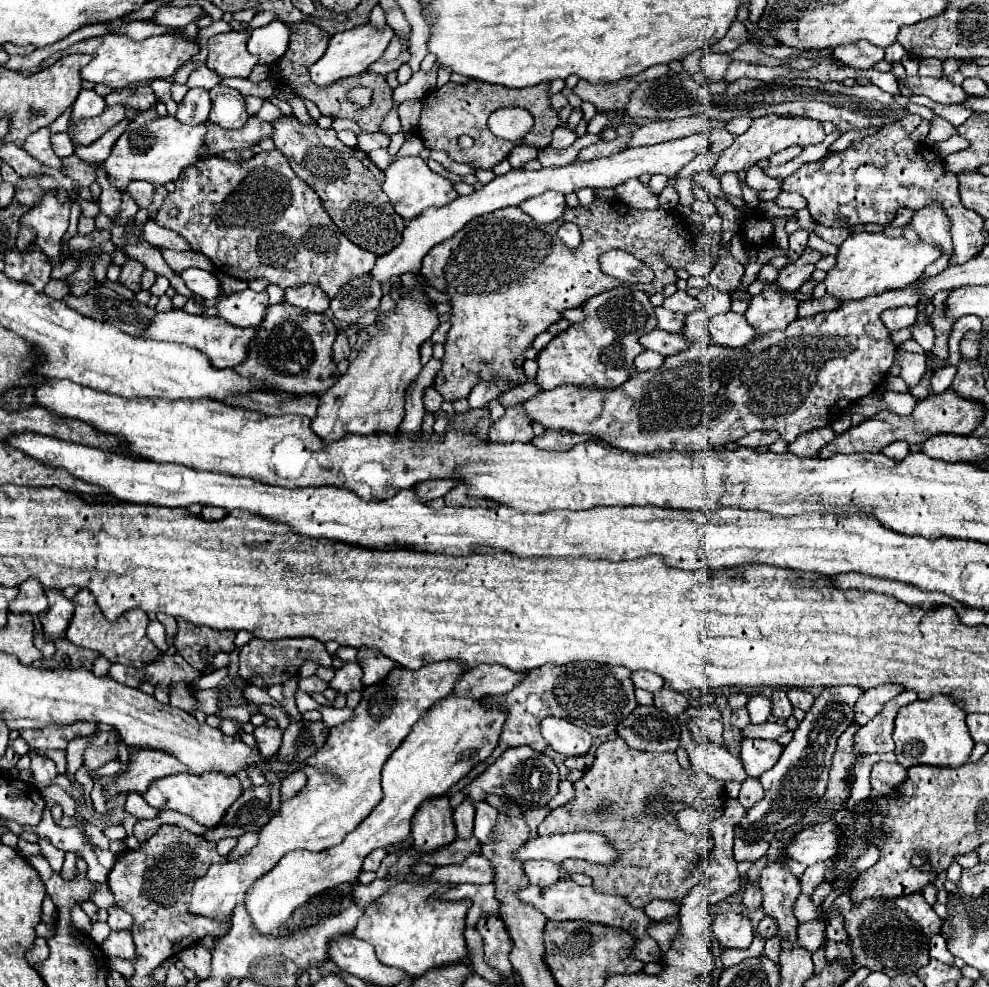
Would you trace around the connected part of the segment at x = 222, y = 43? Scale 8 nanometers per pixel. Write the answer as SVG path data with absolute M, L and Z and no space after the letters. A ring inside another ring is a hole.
M231 30L227 34L217 34L209 38L209 56L207 66L215 70L219 76L235 76L235 78L249 78L253 66L259 58L247 52L247 30Z

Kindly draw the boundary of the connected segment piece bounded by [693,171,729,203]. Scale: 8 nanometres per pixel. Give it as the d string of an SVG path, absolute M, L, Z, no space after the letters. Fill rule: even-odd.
M709 171L700 172L693 176L693 180L698 183L709 194L716 196L718 199L729 203L724 197L724 192L721 188L720 180Z

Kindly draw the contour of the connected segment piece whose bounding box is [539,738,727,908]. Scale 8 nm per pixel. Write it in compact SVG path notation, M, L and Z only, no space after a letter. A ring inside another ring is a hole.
M615 738L603 742L595 752L595 764L583 774L575 786L575 798L567 804L549 812L549 816L539 824L539 836L549 836L557 832L575 832L575 830L591 830L605 834L613 846L619 850L619 862L615 866L591 866L589 862L567 860L563 868L571 872L583 872L593 878L593 886L601 894L623 896L633 908L643 908L655 898L663 900L683 900L683 896L693 890L701 880L711 862L713 836L711 834L687 834L677 826L675 814L687 806L705 812L707 816L717 816L717 806L725 804L725 786L711 778L701 768L683 770L673 754L659 752L639 752L629 748L623 738Z

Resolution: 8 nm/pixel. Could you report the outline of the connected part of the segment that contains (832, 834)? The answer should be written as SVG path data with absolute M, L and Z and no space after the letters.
M829 820L825 824L809 826L801 830L787 846L789 858L803 862L807 866L813 866L817 862L831 860L839 850L841 832L835 820Z

